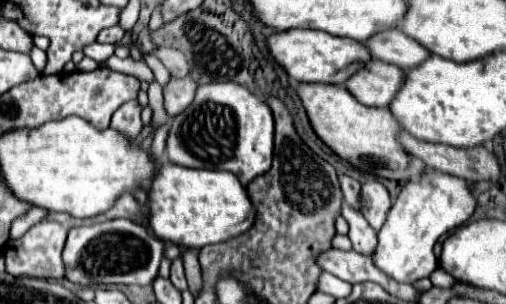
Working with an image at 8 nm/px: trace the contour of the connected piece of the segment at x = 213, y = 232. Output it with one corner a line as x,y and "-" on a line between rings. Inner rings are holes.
169,161
159,163
159,175
155,175
155,183
151,183
149,211
149,227
159,239
191,249
233,239
247,231
255,219
255,209
251,207
247,191
233,173
189,169

